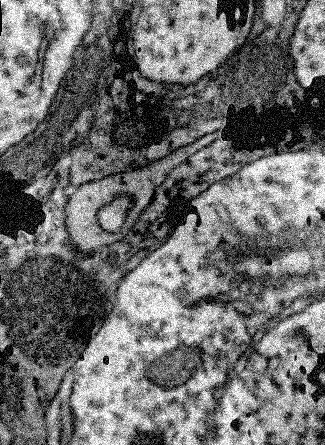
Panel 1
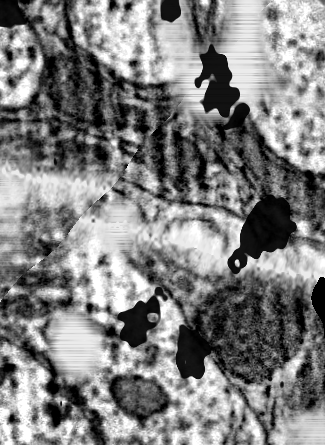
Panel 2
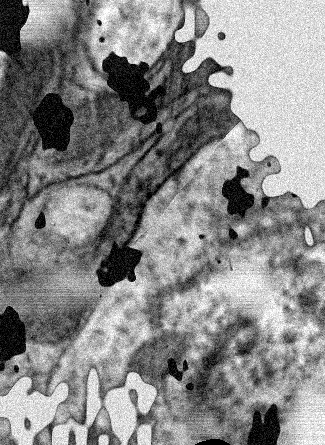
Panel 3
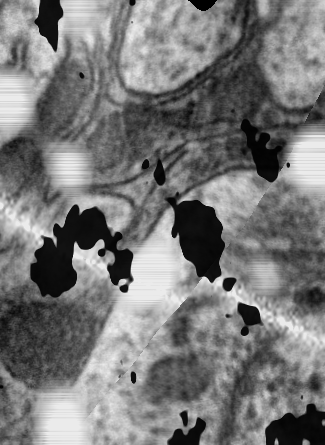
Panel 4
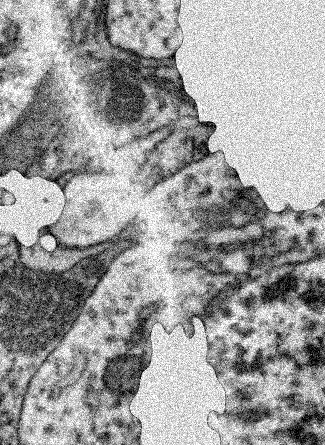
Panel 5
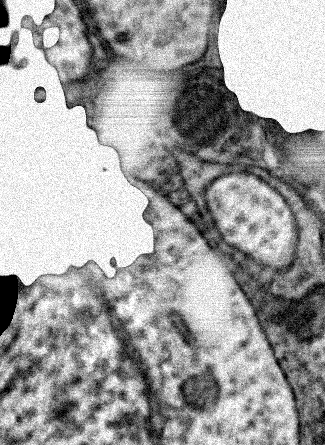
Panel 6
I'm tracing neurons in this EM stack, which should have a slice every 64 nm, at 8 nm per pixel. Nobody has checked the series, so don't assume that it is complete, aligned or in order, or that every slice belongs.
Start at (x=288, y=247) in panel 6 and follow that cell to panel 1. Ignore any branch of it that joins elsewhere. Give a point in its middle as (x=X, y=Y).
(x=111, y=218)

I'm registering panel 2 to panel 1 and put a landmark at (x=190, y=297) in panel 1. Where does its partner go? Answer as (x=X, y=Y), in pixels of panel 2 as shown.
(x=110, y=323)

